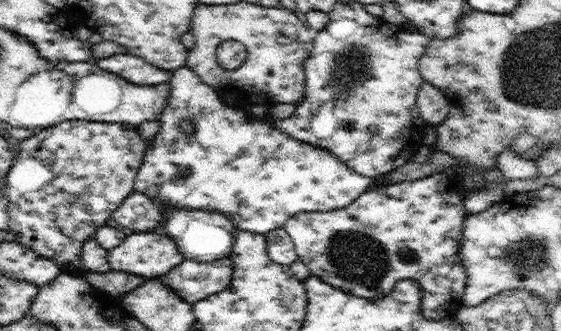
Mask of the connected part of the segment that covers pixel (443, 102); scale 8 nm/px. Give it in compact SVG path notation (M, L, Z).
M424 81L417 92L417 105L422 118L436 127L448 116L450 101L444 91Z

